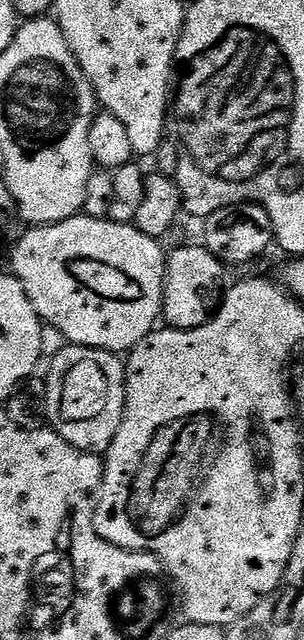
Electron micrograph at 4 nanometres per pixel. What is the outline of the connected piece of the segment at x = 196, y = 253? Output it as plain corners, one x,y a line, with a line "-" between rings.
202,244
182,246
167,255
164,270
163,308
161,317
169,329
192,330
210,317
210,296
224,270
212,253

